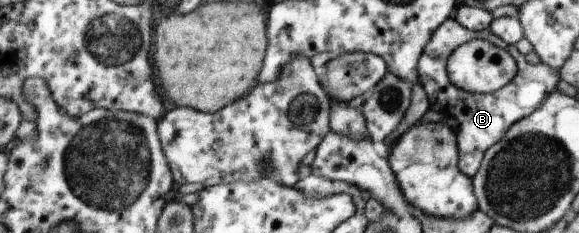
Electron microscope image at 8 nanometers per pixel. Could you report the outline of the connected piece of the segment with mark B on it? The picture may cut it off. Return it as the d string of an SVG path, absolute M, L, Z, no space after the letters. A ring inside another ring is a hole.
M453 17L444 20L436 28L435 34L428 40L416 64L419 75L419 83L425 91L428 108L440 112L445 117L453 117L457 121L455 132L457 133L457 144L460 146L459 169L465 176L471 178L480 168L484 152L492 144L495 144L505 134L505 131L533 112L547 98L548 92L556 86L560 80L559 71L552 71L543 63L529 64L523 59L523 54L515 45L505 44L497 35L488 28L482 31L470 31L461 26ZM471 39L483 39L489 41L493 46L506 50L516 61L516 76L504 87L490 93L466 93L457 88L454 81L447 73L448 56L456 50L460 44Z

